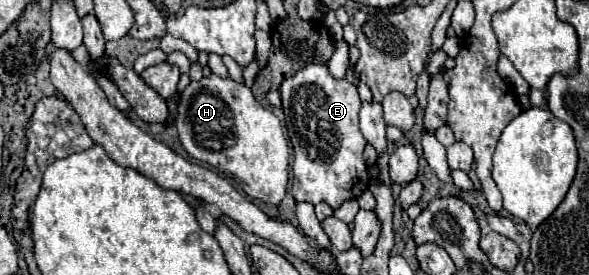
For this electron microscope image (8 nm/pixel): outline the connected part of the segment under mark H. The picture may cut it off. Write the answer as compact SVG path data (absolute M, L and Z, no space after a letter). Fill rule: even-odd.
M214 73L200 81L192 81L182 91L176 129L180 143L190 157L240 181L240 187L248 197L274 207L282 203L290 177L288 143L278 117L266 111L246 85L236 83L230 77L216 77Z

